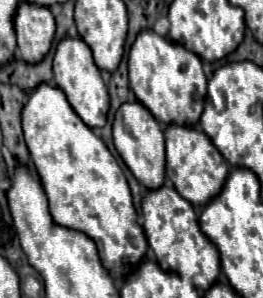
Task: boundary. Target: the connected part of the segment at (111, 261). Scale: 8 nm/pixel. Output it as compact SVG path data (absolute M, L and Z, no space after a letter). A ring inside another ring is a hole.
M39 85L23 109L23 131L31 161L41 177L43 191L49 199L49 211L57 225L89 235L101 255L103 267L123 279L147 255L147 239L137 223L127 179L97 137L73 111L65 93L49 85Z

